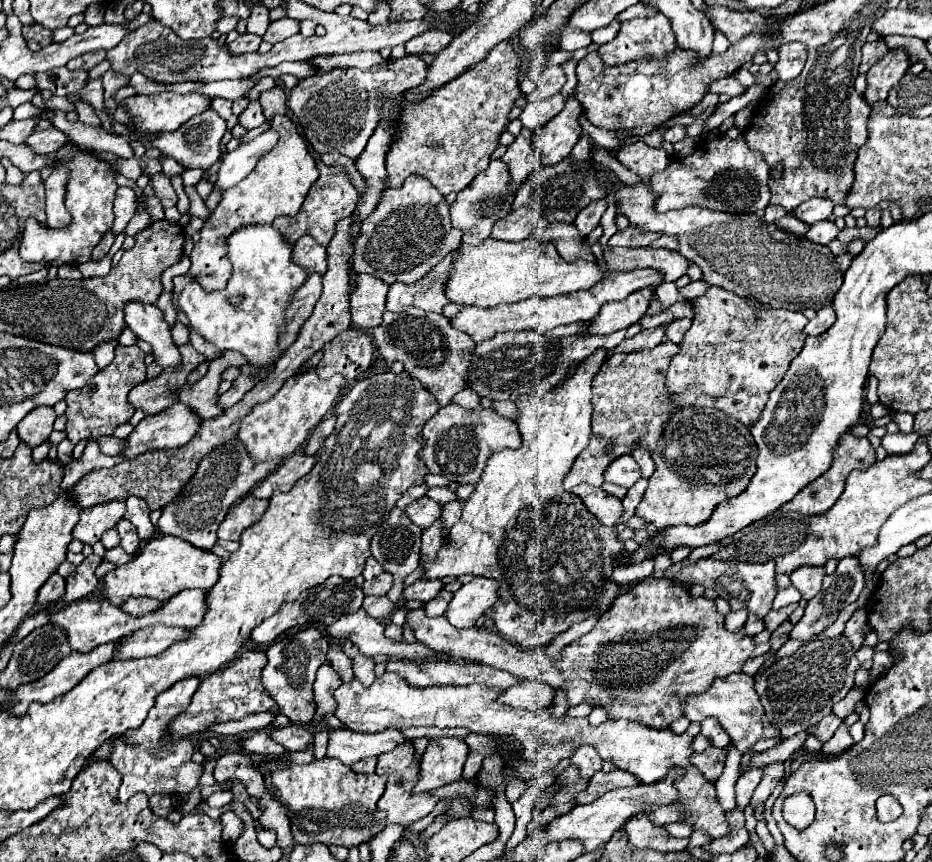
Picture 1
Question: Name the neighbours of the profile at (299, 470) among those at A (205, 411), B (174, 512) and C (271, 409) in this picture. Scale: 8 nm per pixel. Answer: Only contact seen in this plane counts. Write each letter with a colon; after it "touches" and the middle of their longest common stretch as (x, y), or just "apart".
A: apart
B: touches (265, 476)
C: touches (291, 454)

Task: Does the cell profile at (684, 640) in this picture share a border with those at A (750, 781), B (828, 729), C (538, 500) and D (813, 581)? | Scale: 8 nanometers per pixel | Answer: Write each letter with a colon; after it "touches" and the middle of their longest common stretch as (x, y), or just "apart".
A: apart
B: apart
C: touches (515, 644)
D: apart

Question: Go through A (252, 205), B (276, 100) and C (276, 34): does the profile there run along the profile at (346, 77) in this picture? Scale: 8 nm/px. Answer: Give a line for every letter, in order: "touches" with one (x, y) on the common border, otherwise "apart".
A: touches (299, 129)
B: touches (286, 101)
C: apart

